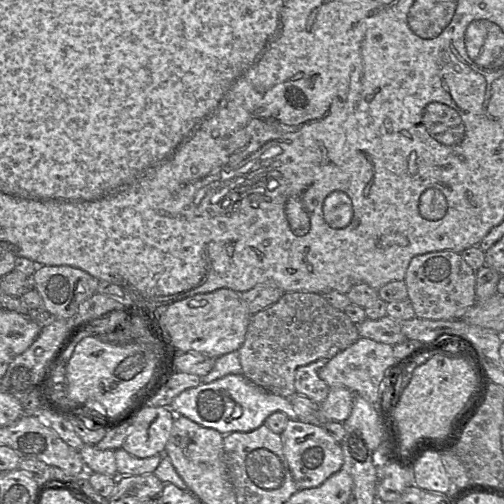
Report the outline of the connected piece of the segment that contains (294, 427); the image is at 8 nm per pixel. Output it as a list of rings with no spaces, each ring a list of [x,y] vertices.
[[[289,419],[281,438],[283,452],[298,490],[320,486],[343,467],[341,445],[327,433],[323,425],[313,425]]]

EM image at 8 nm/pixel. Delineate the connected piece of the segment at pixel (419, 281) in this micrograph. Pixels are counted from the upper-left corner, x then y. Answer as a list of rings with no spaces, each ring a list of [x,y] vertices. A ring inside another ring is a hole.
[[[433,251],[413,257],[407,267],[404,282],[416,317],[429,320],[460,319],[476,304],[475,272],[454,251]]]

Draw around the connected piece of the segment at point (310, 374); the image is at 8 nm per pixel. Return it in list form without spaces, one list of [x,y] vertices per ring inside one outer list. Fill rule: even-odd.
[[[319,359],[315,362],[299,367],[295,373],[296,393],[309,398],[320,405],[329,394],[330,387],[319,377],[319,371],[329,359]]]

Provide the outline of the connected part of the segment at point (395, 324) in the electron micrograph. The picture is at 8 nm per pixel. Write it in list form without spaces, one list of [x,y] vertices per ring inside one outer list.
[[[386,315],[378,320],[366,319],[356,324],[360,337],[394,346],[408,340],[403,334],[400,321]]]

